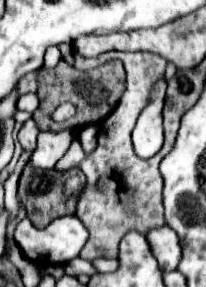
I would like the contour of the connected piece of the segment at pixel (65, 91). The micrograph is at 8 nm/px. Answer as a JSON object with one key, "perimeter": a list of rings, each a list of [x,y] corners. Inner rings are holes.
{"perimeter":[[[59,61],[57,67],[47,69],[41,67],[37,71],[37,95],[39,95],[39,109],[33,113],[33,119],[41,131],[61,131],[61,129],[77,129],[91,123],[99,123],[105,119],[115,105],[119,103],[123,91],[125,91],[125,69],[121,61],[109,61],[101,67],[95,67],[91,71],[79,71],[73,65]],[[61,103],[73,103],[77,107],[77,113],[73,119],[65,123],[55,123],[49,113],[53,113]]]}

